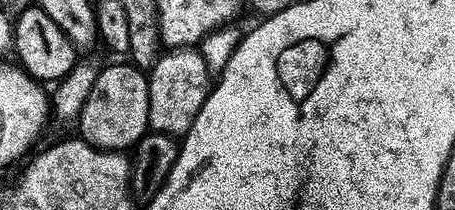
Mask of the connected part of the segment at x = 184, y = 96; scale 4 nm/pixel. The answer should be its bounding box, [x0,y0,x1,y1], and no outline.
[148,48,210,137]

